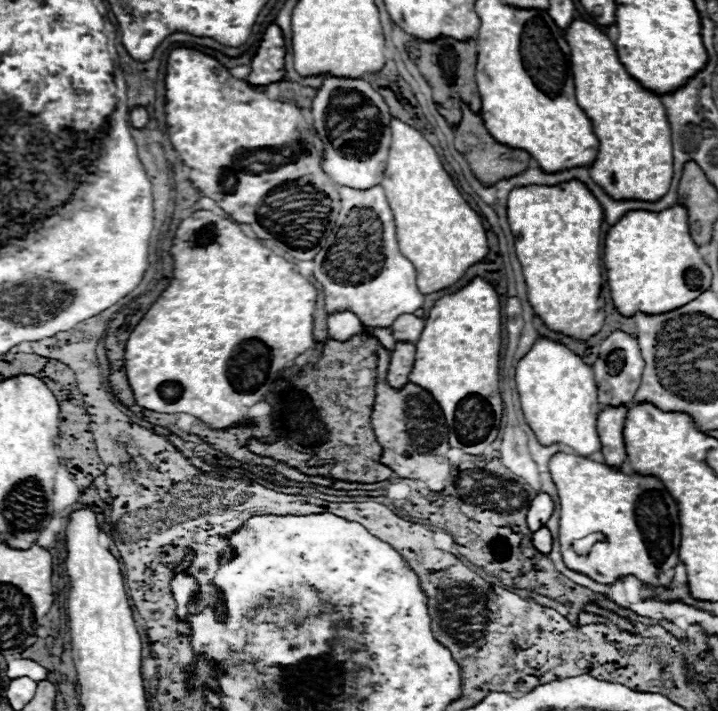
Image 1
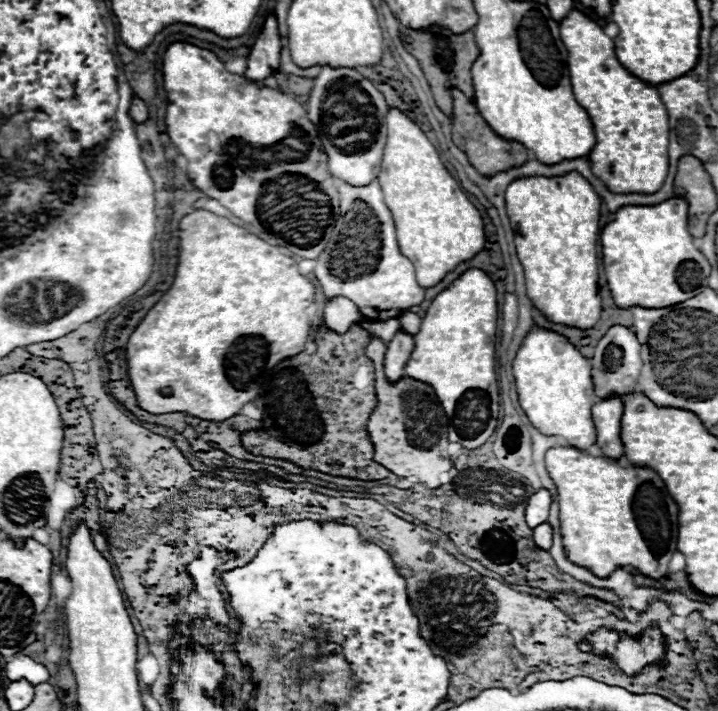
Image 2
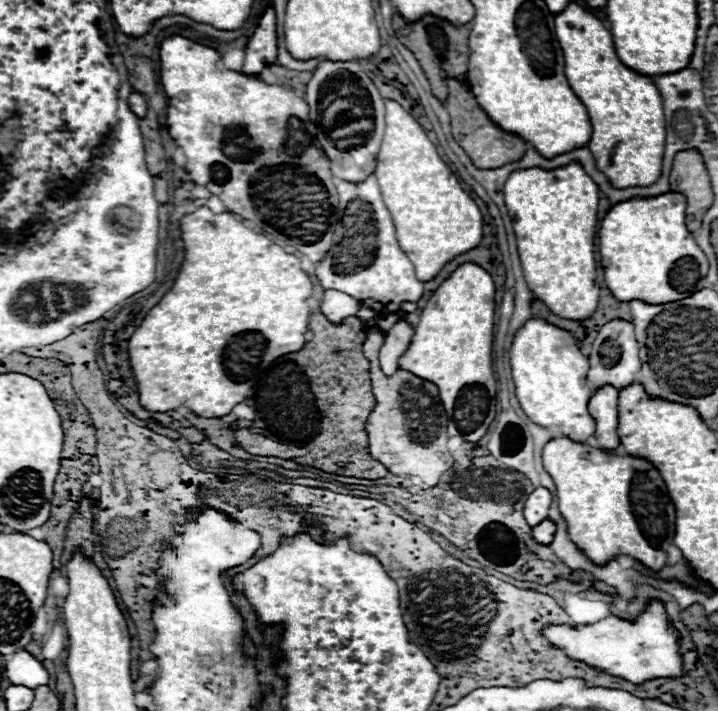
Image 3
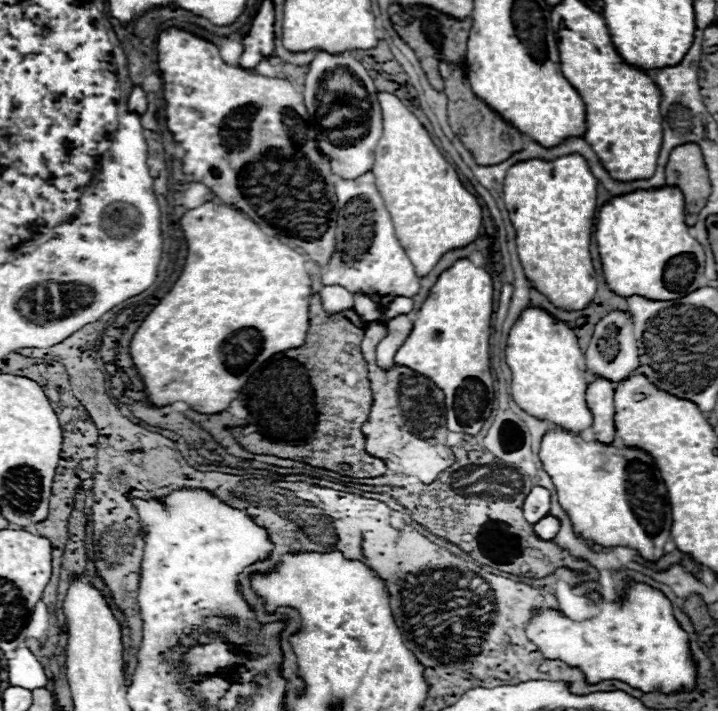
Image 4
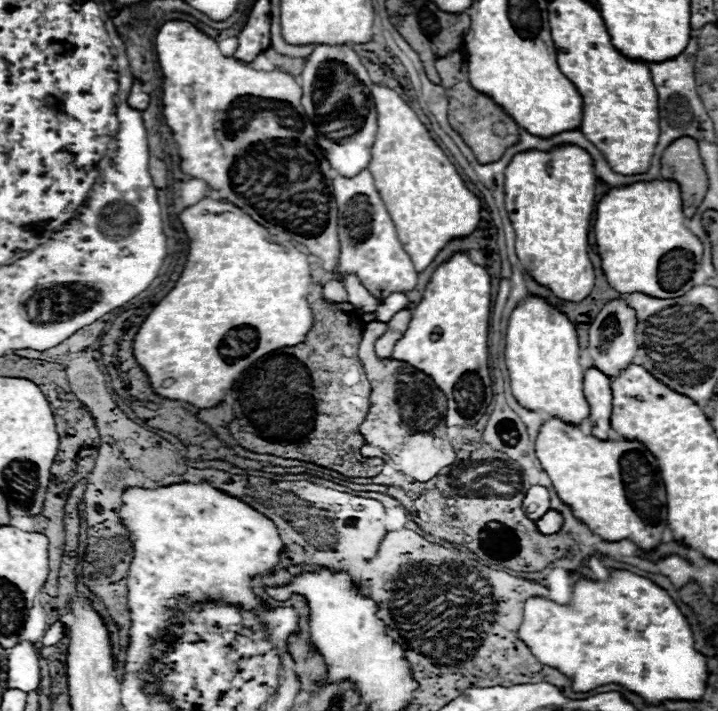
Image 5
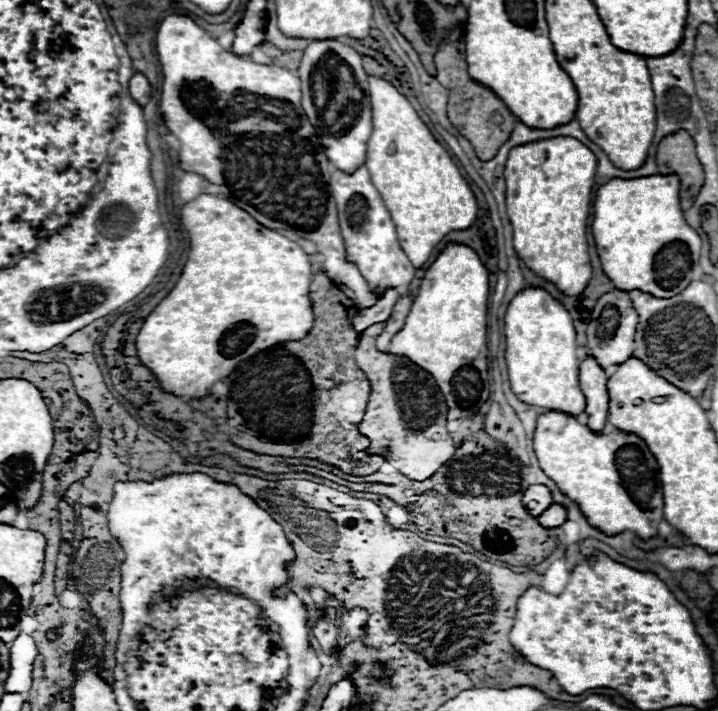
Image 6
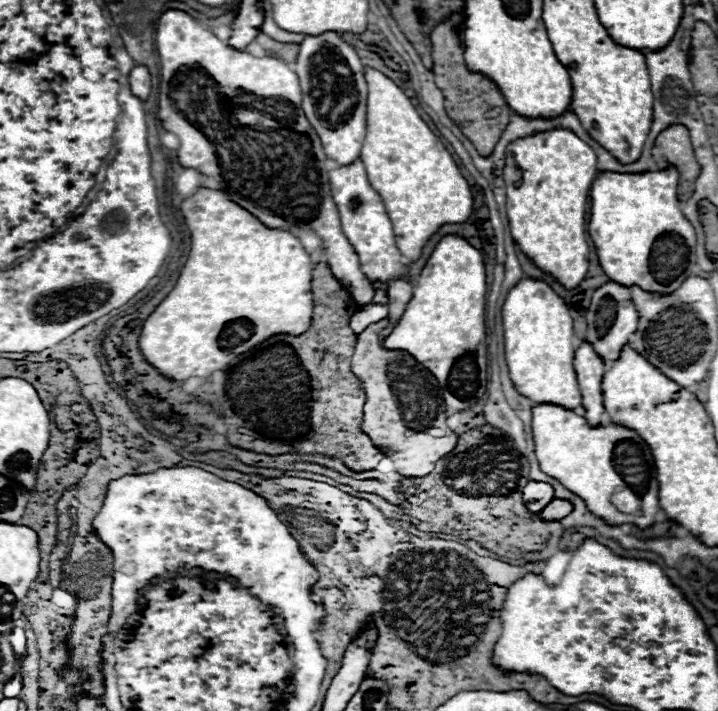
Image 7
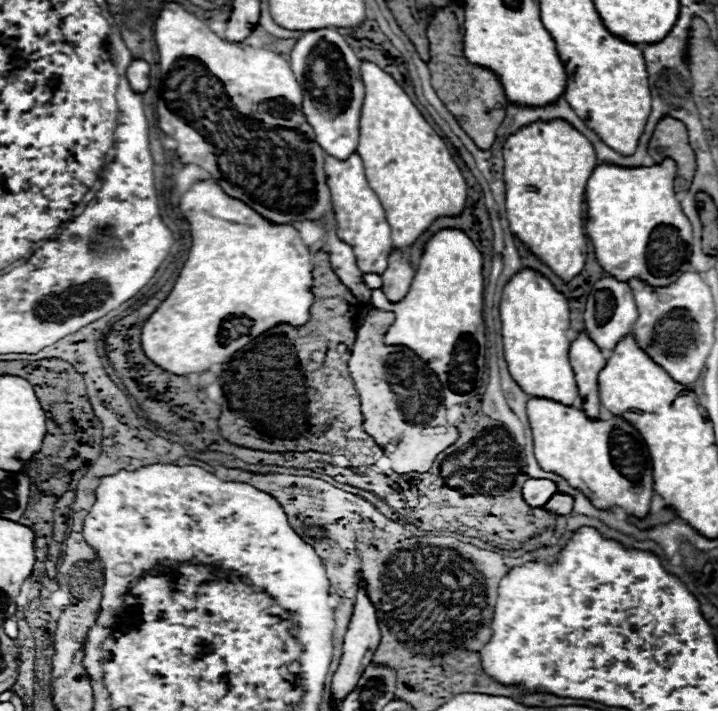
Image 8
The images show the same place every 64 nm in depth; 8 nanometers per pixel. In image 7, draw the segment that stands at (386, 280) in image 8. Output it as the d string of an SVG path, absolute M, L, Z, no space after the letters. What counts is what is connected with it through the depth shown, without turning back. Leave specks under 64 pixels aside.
M410 278L388 280L386 294L388 294L388 300L390 300L390 324L388 324L386 330L382 330L382 342L390 334L390 330L396 326L400 314L404 312L404 306L412 298L412 282L410 282Z

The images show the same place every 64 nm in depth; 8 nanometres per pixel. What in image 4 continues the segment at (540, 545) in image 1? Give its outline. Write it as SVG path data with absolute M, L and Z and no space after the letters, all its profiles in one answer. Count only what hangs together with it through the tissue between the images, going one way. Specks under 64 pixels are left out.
M544 516L540 522L534 524L534 532L542 538L542 540L552 540L560 530L560 520L554 516Z

